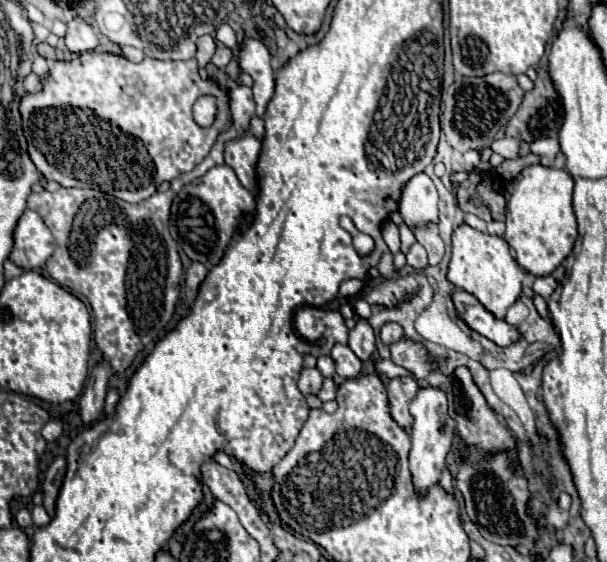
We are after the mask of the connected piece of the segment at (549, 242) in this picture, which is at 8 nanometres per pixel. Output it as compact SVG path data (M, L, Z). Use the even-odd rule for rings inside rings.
M531 165L513 181L513 193L507 203L505 239L515 251L521 269L535 277L551 275L573 249L577 239L577 221L573 219L573 179L565 169Z

